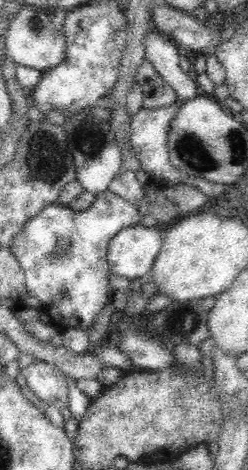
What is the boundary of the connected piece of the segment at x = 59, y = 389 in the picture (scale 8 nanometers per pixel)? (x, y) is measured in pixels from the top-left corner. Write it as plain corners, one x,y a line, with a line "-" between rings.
42,360
27,366
20,381
43,403
56,409
68,404
68,380
59,368

